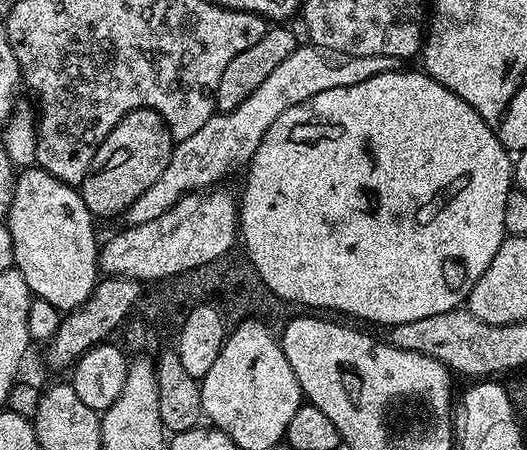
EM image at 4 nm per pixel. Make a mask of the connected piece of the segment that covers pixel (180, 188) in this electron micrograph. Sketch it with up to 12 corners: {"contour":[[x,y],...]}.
{"contour":[[302,43],[235,110],[174,143],[124,213],[151,222],[248,165],[283,110],[402,71]]}

